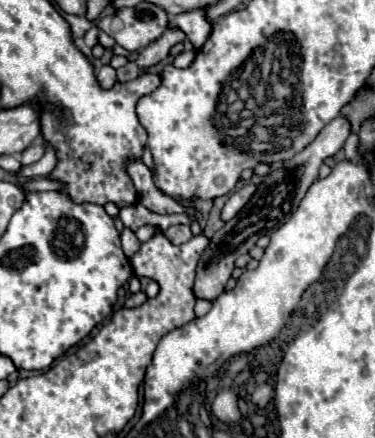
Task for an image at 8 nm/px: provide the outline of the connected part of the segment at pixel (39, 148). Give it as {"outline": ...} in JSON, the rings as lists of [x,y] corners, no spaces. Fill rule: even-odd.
{"outline":[[[38,142],[38,144],[34,144],[34,146],[30,146],[30,148],[26,148],[22,152],[22,166],[28,166],[28,164],[38,162],[42,156],[44,156],[44,144]]]}

